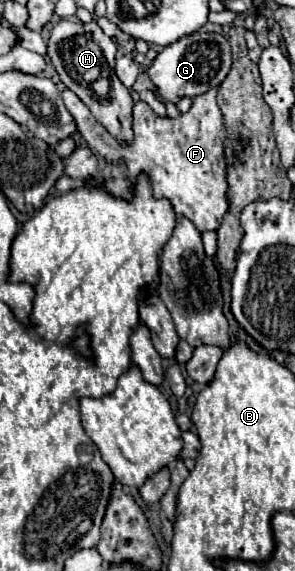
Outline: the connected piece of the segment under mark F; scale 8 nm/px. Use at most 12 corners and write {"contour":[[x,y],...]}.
{"contour":[[217,87],[175,119],[133,105],[113,139],[73,91],[61,97],[93,153],[147,173],[153,195],[217,231],[229,185],[217,163]]}

